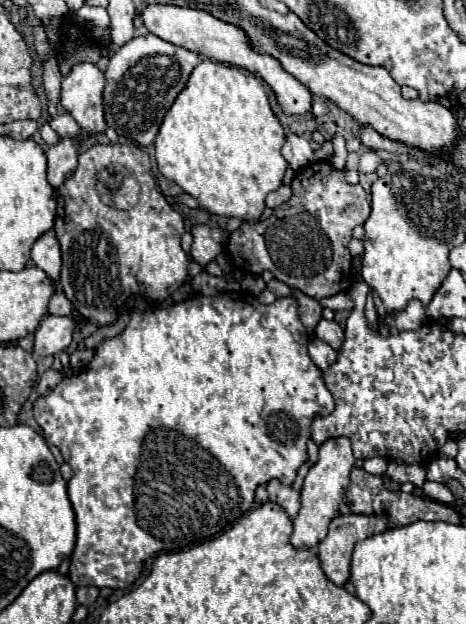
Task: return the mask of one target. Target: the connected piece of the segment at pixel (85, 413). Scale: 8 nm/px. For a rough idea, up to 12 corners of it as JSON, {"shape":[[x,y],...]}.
{"shape":[[297,301],[131,311],[33,403],[69,577],[295,481],[335,399]]}

